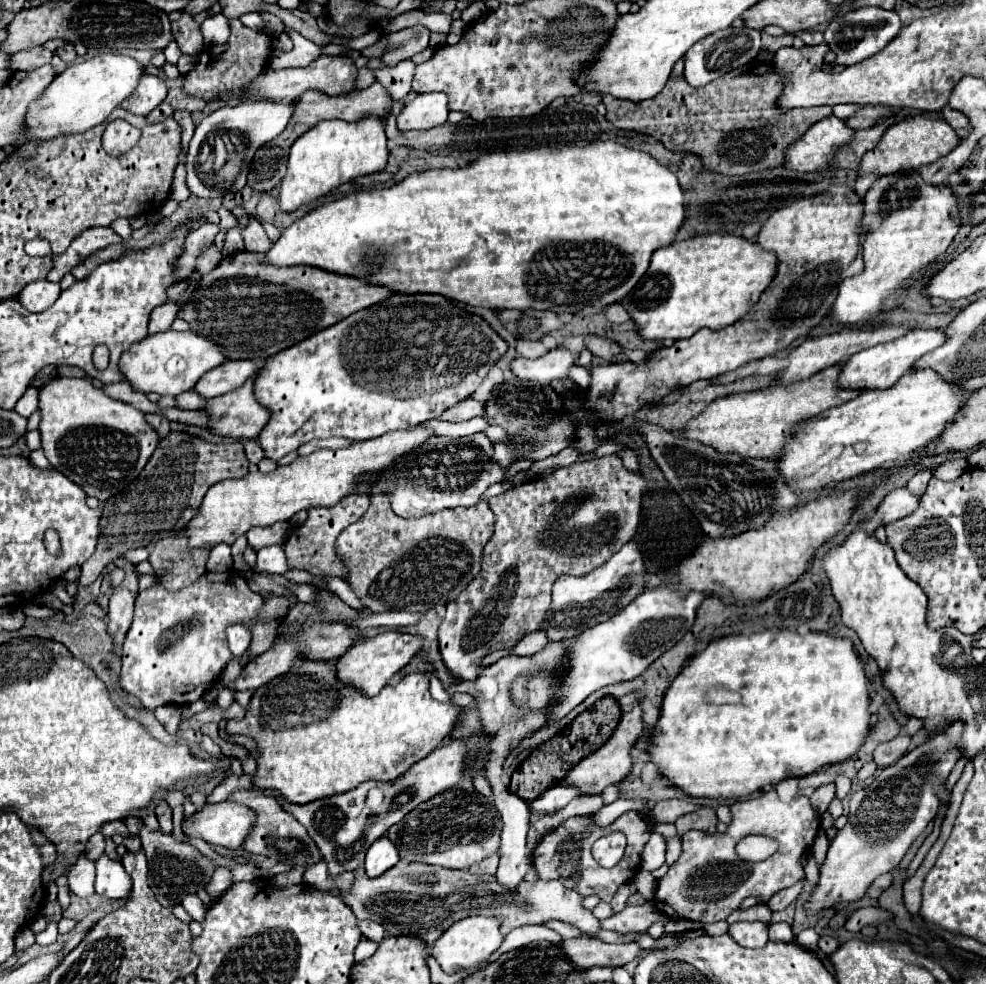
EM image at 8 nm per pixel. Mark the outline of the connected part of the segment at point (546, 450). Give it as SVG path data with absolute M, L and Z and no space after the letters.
M836 187L836 191L826 199L800 199L788 207L778 209L772 217L768 217L756 237L758 247L776 253L778 271L762 293L760 301L744 319L720 331L702 329L690 339L680 339L672 347L662 347L654 351L642 365L616 363L594 367L590 371L590 389L584 395L586 403L572 407L570 399L564 401L572 409L572 417L564 417L562 421L556 421L548 427L534 429L528 435L510 435L506 441L494 443L494 461L500 465L510 465L522 457L540 461L556 455L570 445L576 413L580 407L588 411L600 411L600 419L604 421L620 421L628 415L634 415L636 409L648 403L658 403L670 391L676 391L698 379L712 379L754 359L770 357L788 349L792 341L808 335L808 331L828 315L832 303L836 301L838 285L850 277L848 269L842 267L848 267L860 251L858 235L862 213L862 201L850 187Z

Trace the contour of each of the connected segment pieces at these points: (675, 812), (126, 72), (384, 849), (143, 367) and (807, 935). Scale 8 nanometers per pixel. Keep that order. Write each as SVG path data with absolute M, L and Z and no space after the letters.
M666 799L666 801L658 801L652 807L652 817L658 823L674 823L680 815L686 815L690 811L698 809L698 805L684 801L684 799Z
M98 53L82 63L72 63L66 67L66 71L56 75L44 95L30 105L30 113L26 115L26 141L42 141L58 135L80 133L104 123L108 115L126 97L130 97L130 93L134 93L142 75L144 67L134 57L120 53Z
M382 837L378 841L372 843L372 847L366 853L366 875L368 877L378 877L380 873L386 873L386 869L394 867L398 863L398 851L396 847L390 843L390 839Z
M164 331L156 335L148 335L138 345L132 345L120 361L120 371L126 381L142 391L154 391L158 395L180 395L184 391L194 389L194 385L212 369L226 363L226 353L220 345L214 345L208 337L202 337L194 331Z
M807 928L802 931L802 933L798 933L796 935L796 941L800 943L800 945L806 945L808 949L816 949L816 945L818 945L818 939L820 939L820 935L814 931L813 928Z

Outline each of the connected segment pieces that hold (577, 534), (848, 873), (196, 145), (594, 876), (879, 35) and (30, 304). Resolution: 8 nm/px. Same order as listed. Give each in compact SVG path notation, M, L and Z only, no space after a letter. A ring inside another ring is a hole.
M606 455L578 459L542 479L514 485L506 493L492 497L490 509L496 515L496 529L484 547L482 571L460 597L448 603L446 617L440 625L438 639L446 667L458 679L476 679L482 669L482 659L488 653L514 647L522 637L538 631L550 609L550 587L558 575L586 575L632 539L640 523L644 489L646 481L642 475L628 471L618 455Z
M964 721L950 723L950 727L928 737L898 763L884 767L870 785L852 795L848 823L830 843L826 861L820 867L820 883L806 905L810 913L832 907L840 901L856 901L864 897L868 885L878 875L900 865L910 843L926 829L938 811L940 797L934 791L934 783L946 783L956 761L962 757L962 749L956 747L962 733Z
M242 99L238 105L230 107L220 107L214 113L210 113L208 117L204 117L200 121L200 125L194 131L194 137L190 141L190 149L188 149L188 157L186 157L186 185L190 189L190 193L194 193L196 197L224 197L226 193L234 193L240 191L246 185L248 179L248 167L252 163L254 153L268 141L272 141L274 137L278 137L292 113L294 113L294 105L296 101L270 101L270 99Z
M626 811L624 815L620 815L612 825L608 827L598 827L592 819L592 815L584 815L584 817L572 817L568 821L564 821L560 827L556 827L554 831L550 831L548 835L542 837L542 841L536 845L534 853L532 853L532 865L536 869L536 873L542 879L558 879L562 881L566 887L576 889L580 895L588 897L588 895L598 895L602 901L612 901L616 889L630 881L640 867L640 853L642 847L646 845L646 841L650 839L650 827L646 823L646 819L638 813L638 811ZM612 831L622 831L626 833L628 845L626 845L626 853L620 859L618 865L614 865L612 869L602 869L590 855L592 843L602 837L608 835Z
M860 7L846 15L834 17L828 29L824 31L824 41L836 53L836 63L848 67L882 51L900 33L900 29L902 29L902 21L896 11L886 11L880 7Z
M34 281L30 285L26 285L20 291L20 303L28 309L28 311L46 311L50 308L61 294L61 287L59 283L51 281Z

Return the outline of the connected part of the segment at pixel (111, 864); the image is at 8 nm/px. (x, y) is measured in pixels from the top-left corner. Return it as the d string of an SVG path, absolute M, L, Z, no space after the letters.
M102 853L96 859L96 881L94 881L96 893L104 895L108 899L122 899L130 895L132 881L126 875L120 861L110 859L106 853Z

